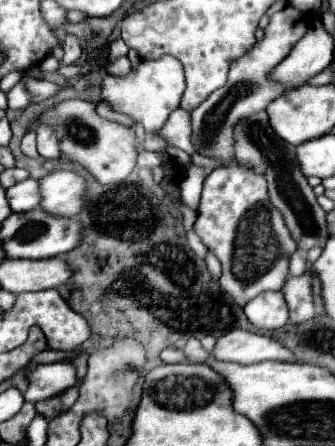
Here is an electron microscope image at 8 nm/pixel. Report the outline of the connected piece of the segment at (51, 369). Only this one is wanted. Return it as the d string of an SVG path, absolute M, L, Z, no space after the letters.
M50 363L50 365L34 365L34 369L26 371L28 389L24 391L24 399L30 403L38 403L46 397L58 395L64 389L76 383L76 369L70 363Z

